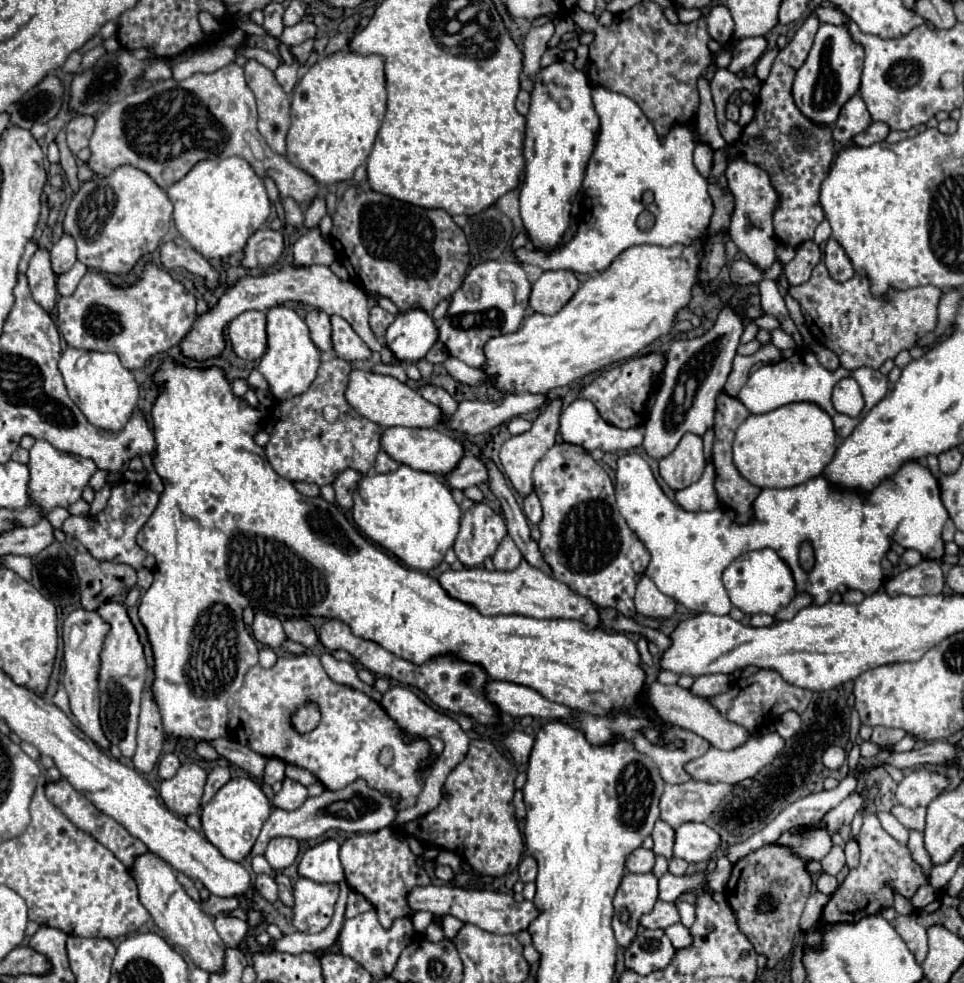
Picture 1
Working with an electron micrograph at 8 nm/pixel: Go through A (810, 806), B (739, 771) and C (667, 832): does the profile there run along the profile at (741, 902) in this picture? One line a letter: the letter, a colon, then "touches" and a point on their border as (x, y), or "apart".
A: touches (754, 851)
B: apart
C: apart

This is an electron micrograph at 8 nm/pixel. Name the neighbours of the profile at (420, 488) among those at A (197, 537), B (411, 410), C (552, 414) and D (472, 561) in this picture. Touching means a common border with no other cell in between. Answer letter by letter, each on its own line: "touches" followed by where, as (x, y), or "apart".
A: touches (383, 549)
B: apart
C: apart
D: touches (459, 528)

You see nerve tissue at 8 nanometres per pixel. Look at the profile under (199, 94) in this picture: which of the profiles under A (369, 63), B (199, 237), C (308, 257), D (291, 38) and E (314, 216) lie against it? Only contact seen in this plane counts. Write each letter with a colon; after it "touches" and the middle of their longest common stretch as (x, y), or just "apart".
A: touches (303, 170)
B: touches (219, 158)
C: apart
D: apart
E: touches (312, 201)

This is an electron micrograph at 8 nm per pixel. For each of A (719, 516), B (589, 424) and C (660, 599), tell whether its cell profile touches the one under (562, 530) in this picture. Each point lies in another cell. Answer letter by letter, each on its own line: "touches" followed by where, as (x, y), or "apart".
A: touches (631, 529)
B: touches (577, 445)
C: touches (635, 593)

